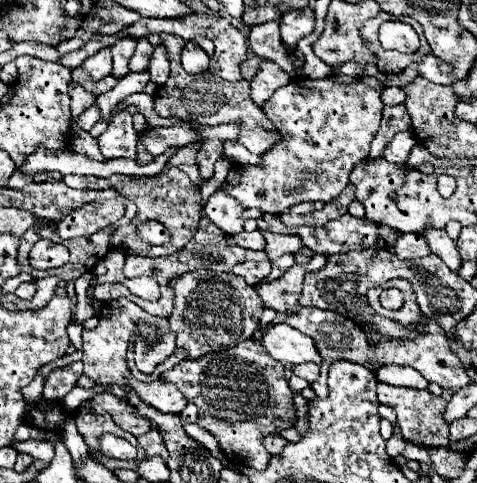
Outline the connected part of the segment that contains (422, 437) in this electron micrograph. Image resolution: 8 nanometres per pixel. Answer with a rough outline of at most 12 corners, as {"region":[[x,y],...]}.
{"region":[[377,384],[403,438],[447,446],[447,402],[429,390]]}

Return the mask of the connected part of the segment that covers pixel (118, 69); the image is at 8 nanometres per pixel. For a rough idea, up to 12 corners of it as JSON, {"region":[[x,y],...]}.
{"region":[[119,40],[113,48],[111,76],[129,74],[129,58],[135,52],[135,40]]}

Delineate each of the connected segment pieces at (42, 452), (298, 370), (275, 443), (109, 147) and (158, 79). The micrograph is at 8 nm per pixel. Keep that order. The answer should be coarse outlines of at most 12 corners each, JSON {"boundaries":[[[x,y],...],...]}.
{"boundaries":[[[13,442],[17,452],[49,462],[55,452],[53,442]],[[295,366],[293,374],[311,382],[319,378],[319,366]],[[267,436],[265,448],[271,456],[279,456],[285,448],[281,436]],[[119,110],[99,136],[101,154],[135,158],[132,115]],[[163,44],[155,46],[149,64],[151,82],[163,86],[169,78],[169,60]]]}

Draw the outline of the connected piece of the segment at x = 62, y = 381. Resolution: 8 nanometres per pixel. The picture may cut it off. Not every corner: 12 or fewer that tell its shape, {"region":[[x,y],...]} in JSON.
{"region":[[83,362],[55,368],[45,380],[43,396],[63,400],[81,374]]}

